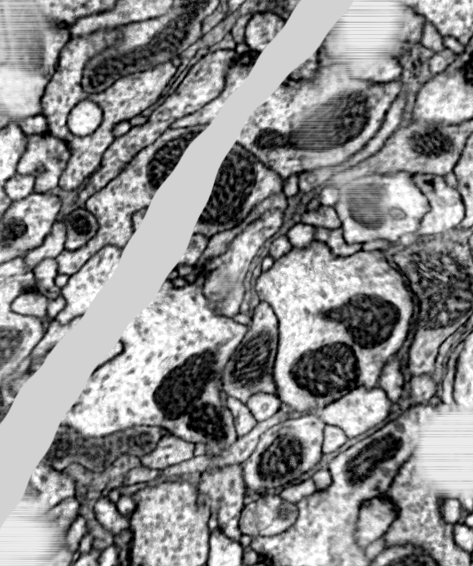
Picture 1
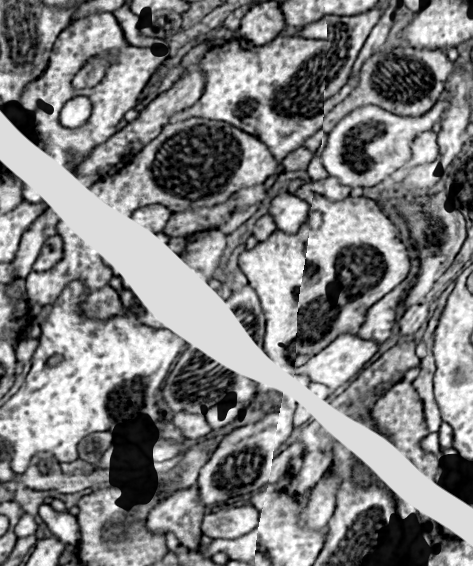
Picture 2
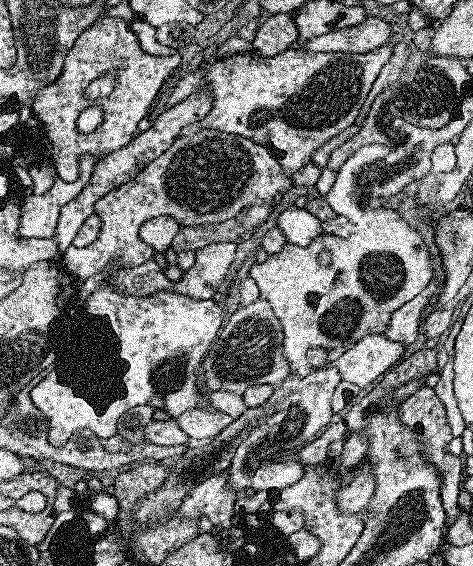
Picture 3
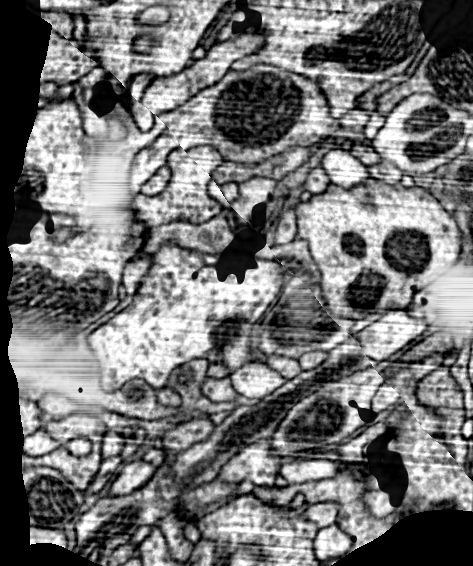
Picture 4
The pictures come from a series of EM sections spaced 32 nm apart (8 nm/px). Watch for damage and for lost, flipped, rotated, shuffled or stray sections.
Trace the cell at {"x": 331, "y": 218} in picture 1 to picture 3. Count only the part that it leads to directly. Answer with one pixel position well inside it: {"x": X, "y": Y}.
{"x": 319, "y": 208}

